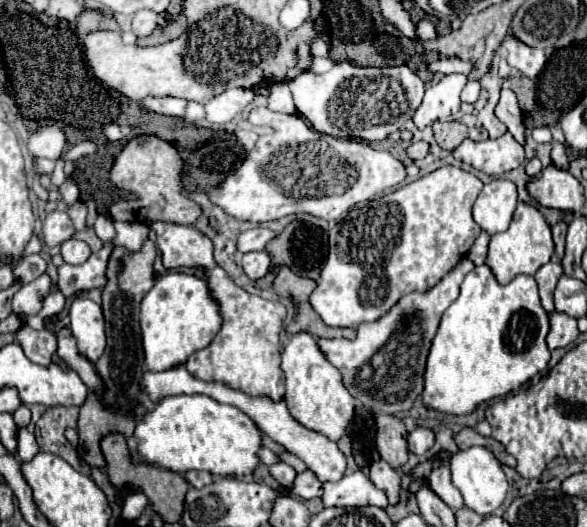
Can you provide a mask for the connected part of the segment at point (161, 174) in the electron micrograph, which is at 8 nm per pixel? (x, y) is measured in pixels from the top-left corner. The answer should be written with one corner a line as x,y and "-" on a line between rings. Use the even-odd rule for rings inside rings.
139,135
135,139
131,139
125,145
125,149
119,153
109,179
119,189
125,189
125,191
157,205
157,209
159,209
157,213
163,221
193,225
197,221
197,217
201,215
201,205
197,205
193,199
189,199
181,193
183,191
181,179
183,179
183,171
185,171
183,165
185,165
185,161
181,159
181,155
173,143
163,141
155,135

